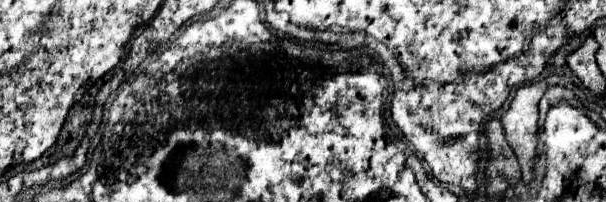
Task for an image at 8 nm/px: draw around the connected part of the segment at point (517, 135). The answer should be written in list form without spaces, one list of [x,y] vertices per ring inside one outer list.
[[[546,80],[526,84],[516,90],[516,96],[502,116],[506,140],[512,146],[522,166],[522,178],[528,184],[532,180],[532,160],[536,156],[536,132],[538,132],[538,102],[544,94]]]

